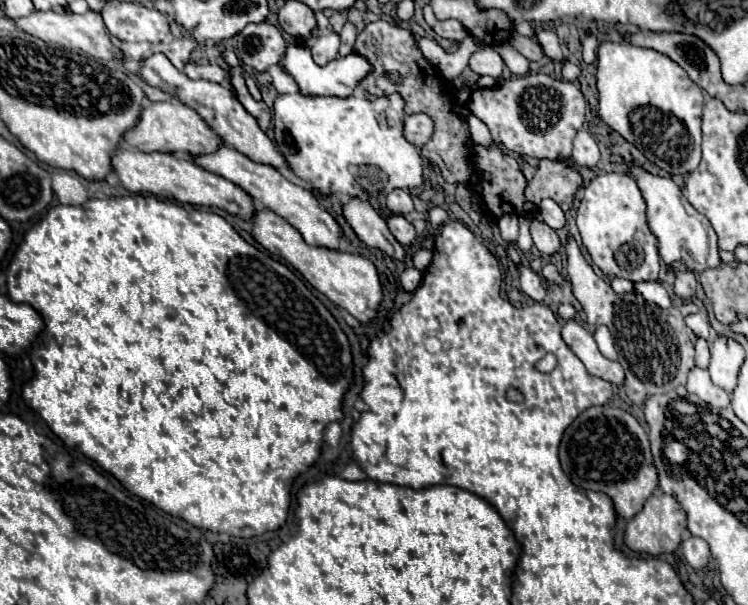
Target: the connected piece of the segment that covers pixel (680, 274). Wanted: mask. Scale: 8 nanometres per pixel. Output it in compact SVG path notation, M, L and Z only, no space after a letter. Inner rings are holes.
M683 262L673 264L673 274L675 274L675 284L673 284L675 294L681 300L691 300L695 296L695 286L697 286L695 274Z

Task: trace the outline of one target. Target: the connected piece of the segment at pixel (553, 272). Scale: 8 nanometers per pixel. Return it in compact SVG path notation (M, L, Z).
M551 262L543 266L541 274L543 274L543 276L545 276L545 280L547 280L547 282L551 282L551 284L559 284L559 286L563 286L563 284L565 284L563 276L557 272L557 266L555 266L555 264L551 264Z

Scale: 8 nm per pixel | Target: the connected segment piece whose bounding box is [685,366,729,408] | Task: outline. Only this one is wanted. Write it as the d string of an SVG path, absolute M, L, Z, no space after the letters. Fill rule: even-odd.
M699 366L691 368L689 380L685 386L689 392L697 394L701 400L705 400L707 404L711 404L715 408L727 408L729 406L729 394L711 382L707 368L699 368Z

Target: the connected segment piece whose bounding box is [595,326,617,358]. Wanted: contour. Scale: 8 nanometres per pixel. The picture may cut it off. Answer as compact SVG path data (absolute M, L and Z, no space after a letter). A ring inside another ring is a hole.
M599 326L595 334L599 336L599 350L609 352L609 358L617 358L617 350L615 350L615 342L613 342L611 332L607 332L607 328Z

